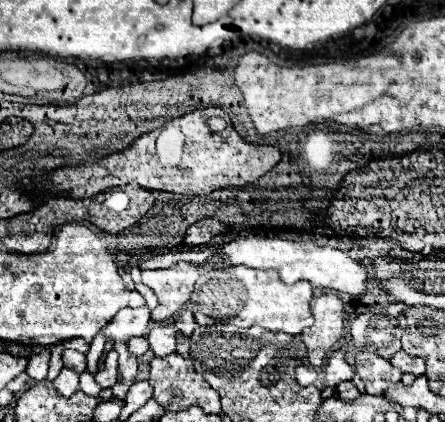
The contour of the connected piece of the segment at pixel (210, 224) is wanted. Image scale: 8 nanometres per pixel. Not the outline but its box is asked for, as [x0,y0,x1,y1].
[184,218,228,246]

